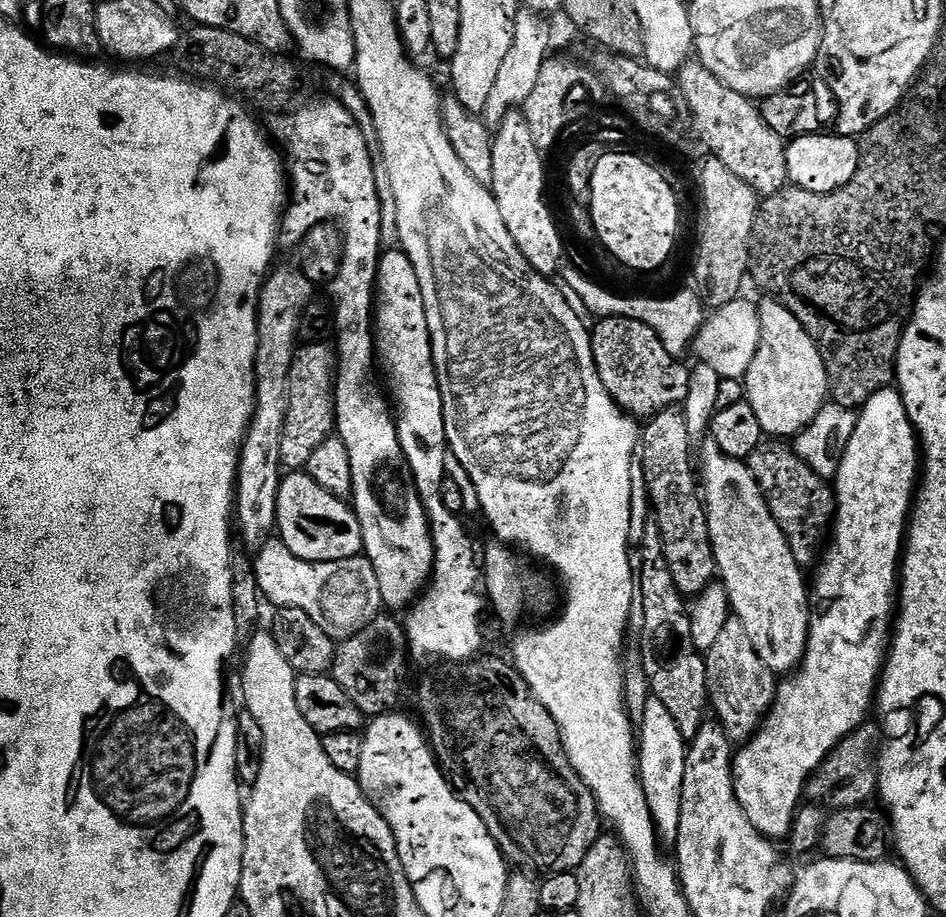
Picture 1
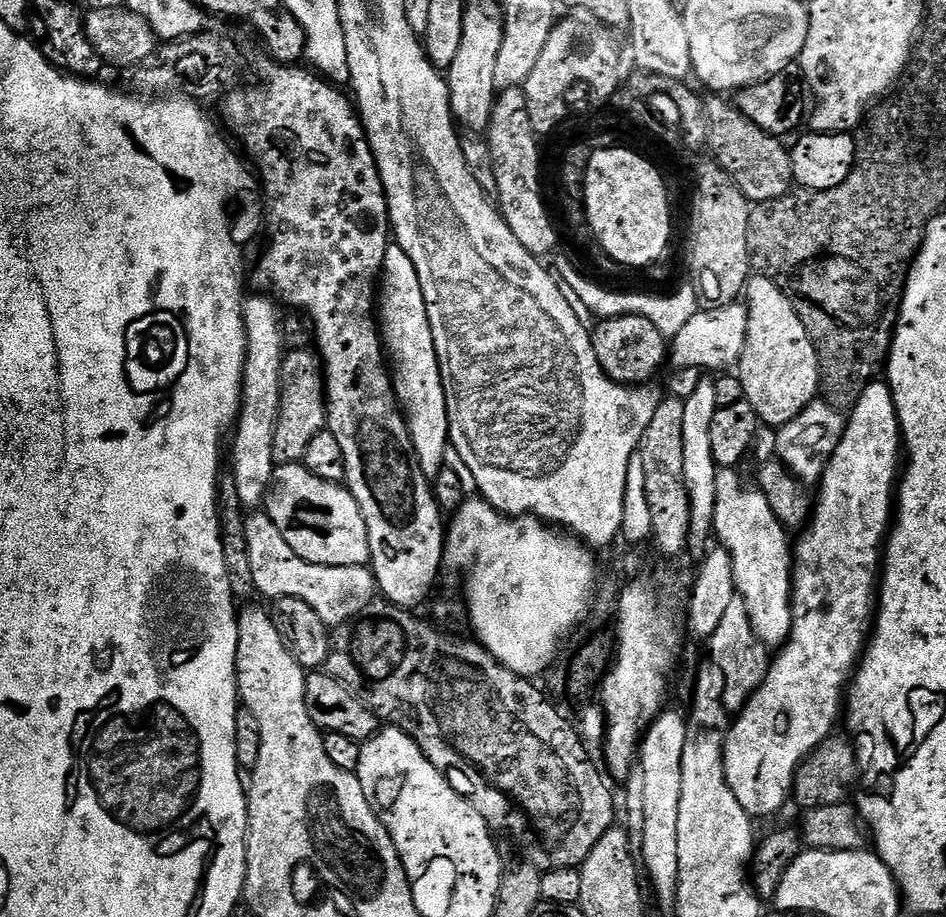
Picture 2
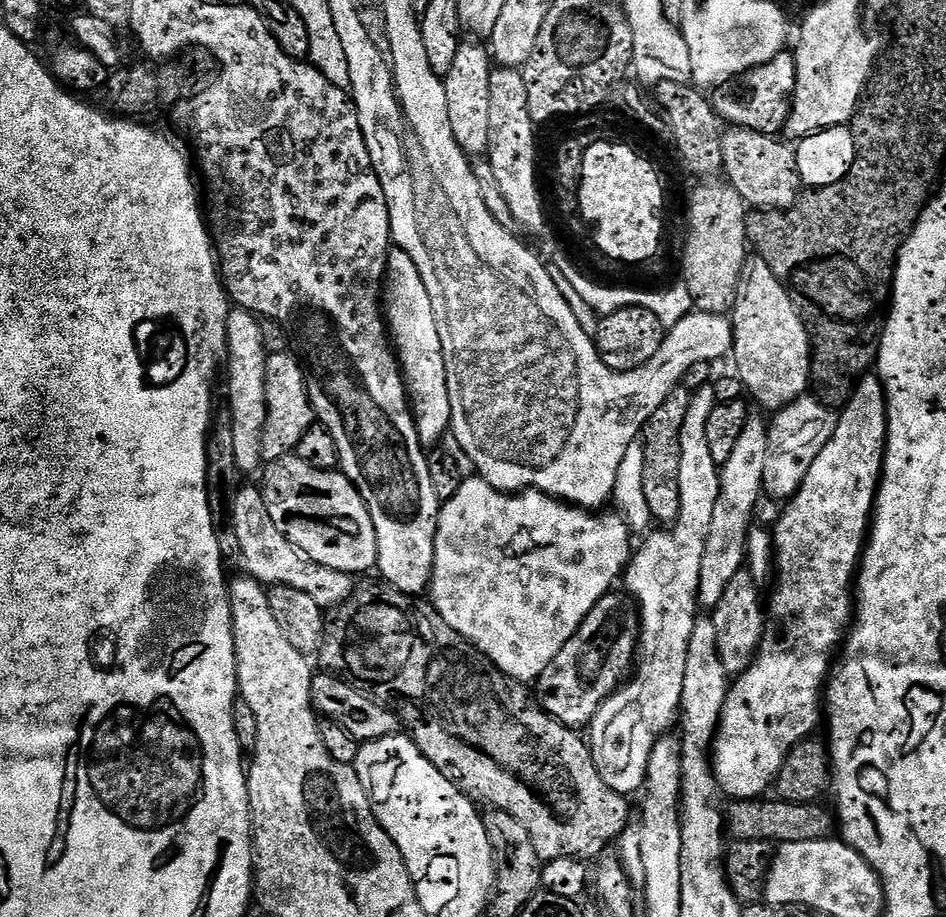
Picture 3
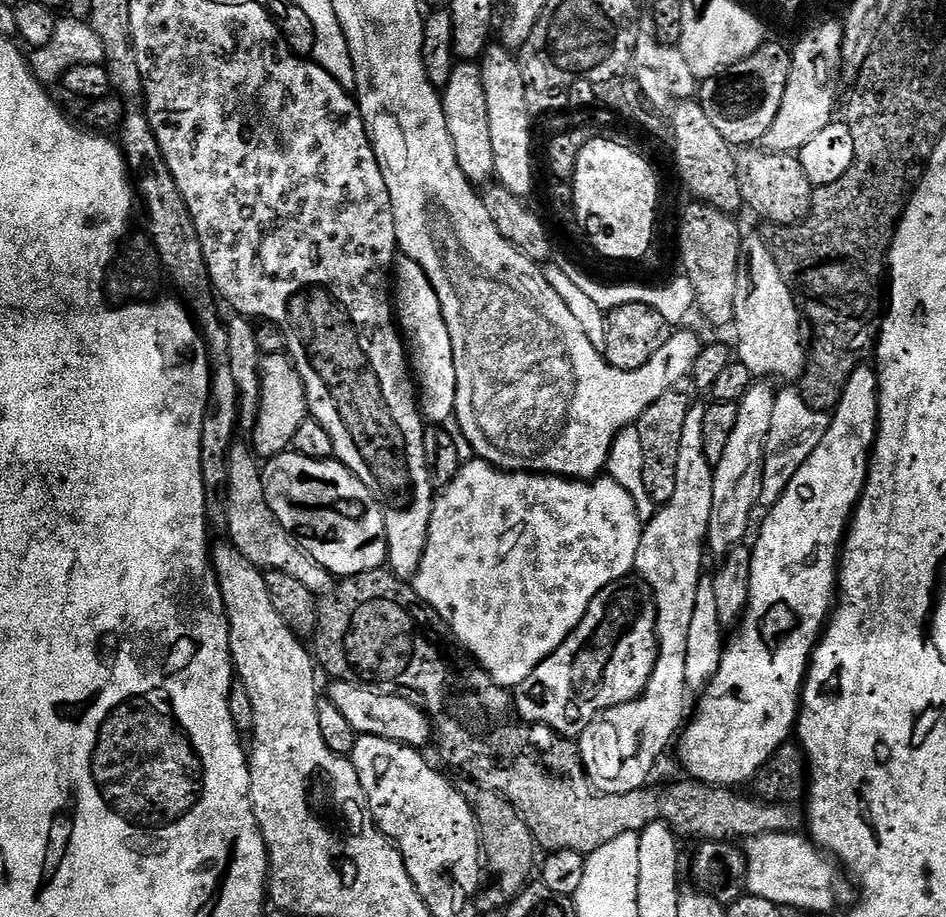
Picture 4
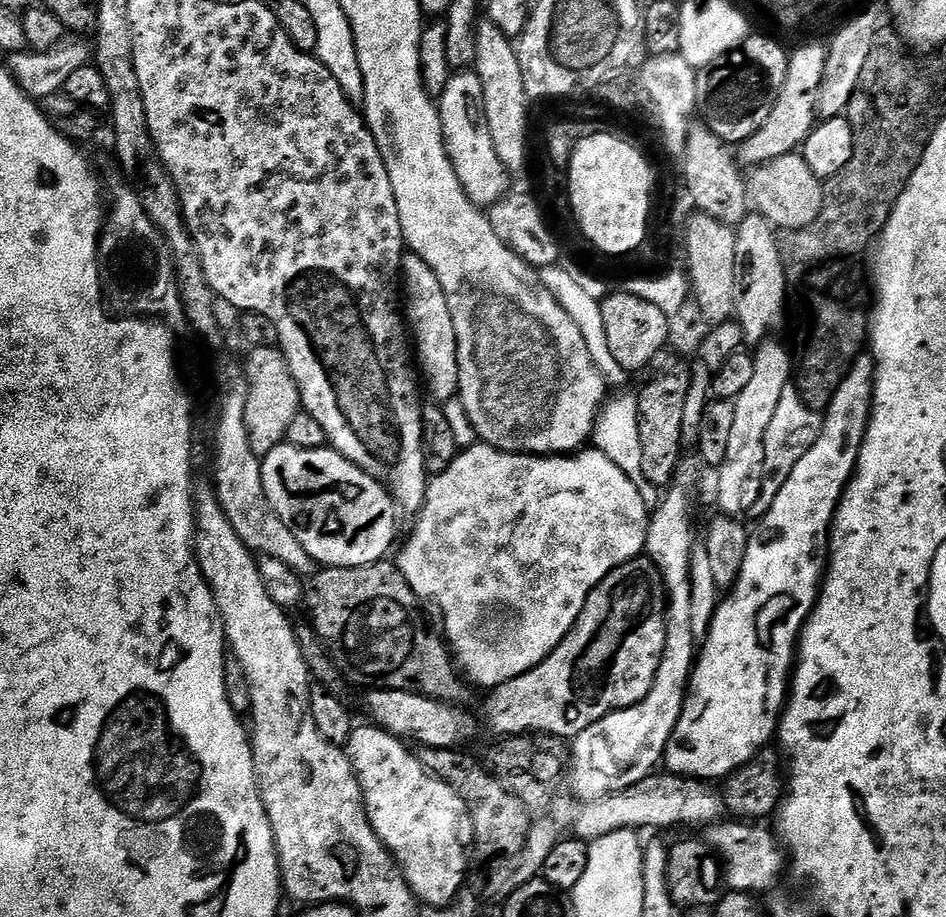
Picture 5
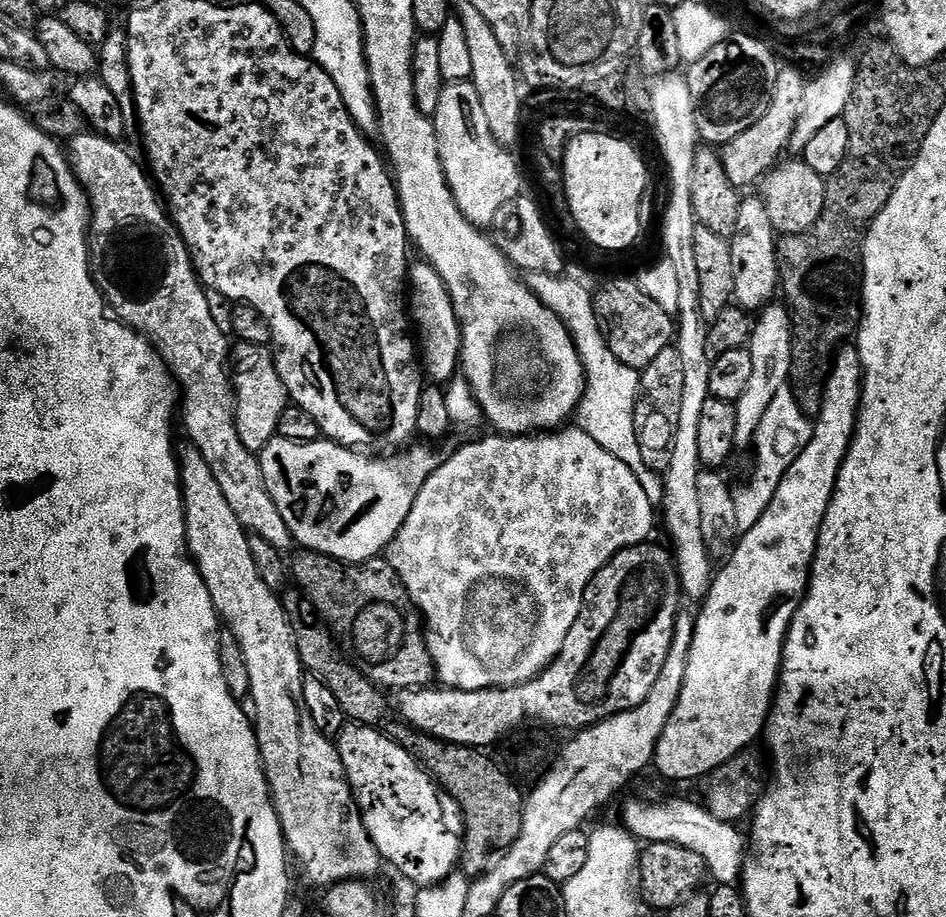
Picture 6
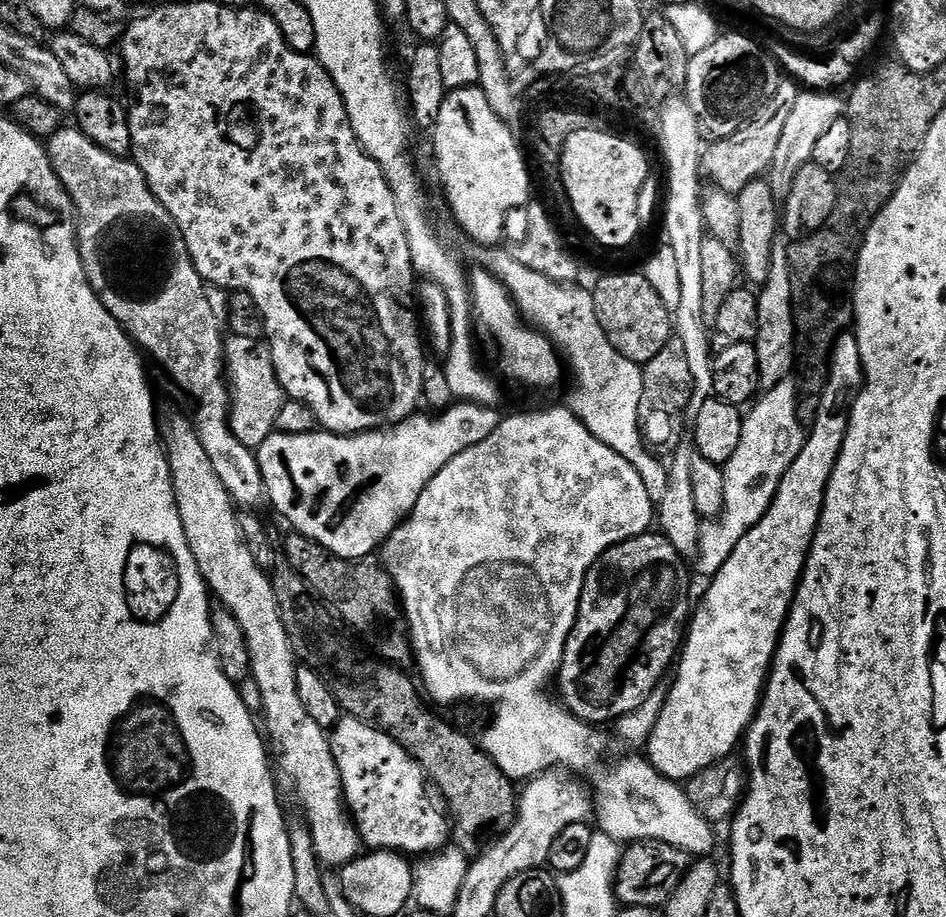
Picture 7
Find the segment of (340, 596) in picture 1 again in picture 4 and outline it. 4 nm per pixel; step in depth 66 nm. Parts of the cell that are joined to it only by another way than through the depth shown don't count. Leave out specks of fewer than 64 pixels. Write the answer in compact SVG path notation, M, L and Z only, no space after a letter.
M234 443L232 453L228 456L228 466L230 474L226 531L230 534L229 541L257 568L289 574L317 594L327 591L332 584L331 573L328 573L295 542L267 504L266 490L263 489L261 476L262 468L251 447L247 443Z

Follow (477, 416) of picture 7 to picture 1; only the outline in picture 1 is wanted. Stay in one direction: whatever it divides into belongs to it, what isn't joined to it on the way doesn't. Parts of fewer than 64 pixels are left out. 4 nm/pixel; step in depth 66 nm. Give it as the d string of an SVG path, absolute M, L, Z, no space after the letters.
M294 470L281 479L276 521L280 539L304 561L326 563L359 556L363 551L361 524L355 509L322 490L305 471Z

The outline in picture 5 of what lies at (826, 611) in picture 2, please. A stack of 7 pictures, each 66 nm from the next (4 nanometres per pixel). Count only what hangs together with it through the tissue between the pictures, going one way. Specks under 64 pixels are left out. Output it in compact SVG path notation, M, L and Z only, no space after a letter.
M868 354L857 356L842 378L828 411L823 413L824 425L818 434L818 442L814 442L814 446L802 454L798 466L794 466L790 478L786 478L782 490L778 490L768 513L759 517L757 524L760 525L756 532L754 528L749 535L746 562L742 562L736 583L719 601L709 632L702 640L678 726L674 726L674 734L670 734L670 742L664 751L662 764L668 767L665 769L671 775L720 782L773 743L790 691L790 677L798 656L800 633L804 630L808 615L816 609L816 599L820 597L824 582L832 519L836 517L836 508L848 483L856 474L858 454L866 438L868 419L872 417L872 391L875 385L876 361Z

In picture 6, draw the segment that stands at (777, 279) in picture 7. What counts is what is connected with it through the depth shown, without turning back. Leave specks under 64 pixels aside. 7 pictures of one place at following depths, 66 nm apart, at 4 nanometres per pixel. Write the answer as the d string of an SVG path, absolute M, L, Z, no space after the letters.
M773 302L761 309L753 323L752 336L746 347L751 355L753 373L745 393L735 401L735 418L737 419L735 444L740 450L746 447L749 449L753 445L758 425L762 422L767 407L770 406L778 391L784 388L791 379L793 366L792 320L791 312L783 303Z

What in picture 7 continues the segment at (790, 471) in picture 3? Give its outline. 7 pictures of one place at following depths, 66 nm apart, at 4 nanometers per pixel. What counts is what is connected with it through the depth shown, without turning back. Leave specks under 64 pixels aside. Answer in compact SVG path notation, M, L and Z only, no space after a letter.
M787 378L773 388L761 391L755 403L747 409L742 442L738 442L734 458L723 465L724 510L715 522L705 523L700 530L699 551L694 563L705 578L716 576L718 570L722 570L726 558L734 554L734 546L738 546L745 534L763 518L776 497L786 470L790 470L794 458L798 458L806 439L806 428L796 413L797 399L797 381Z

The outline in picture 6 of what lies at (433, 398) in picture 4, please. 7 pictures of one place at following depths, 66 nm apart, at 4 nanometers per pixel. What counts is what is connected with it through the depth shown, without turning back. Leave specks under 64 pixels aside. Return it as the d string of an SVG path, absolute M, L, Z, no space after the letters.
M413 263L408 269L410 319L414 325L415 335L418 337L418 356L422 361L422 368L427 379L444 386L453 376L457 375L458 369L461 367L460 323L446 282L440 277L438 270L430 263L419 263Z

